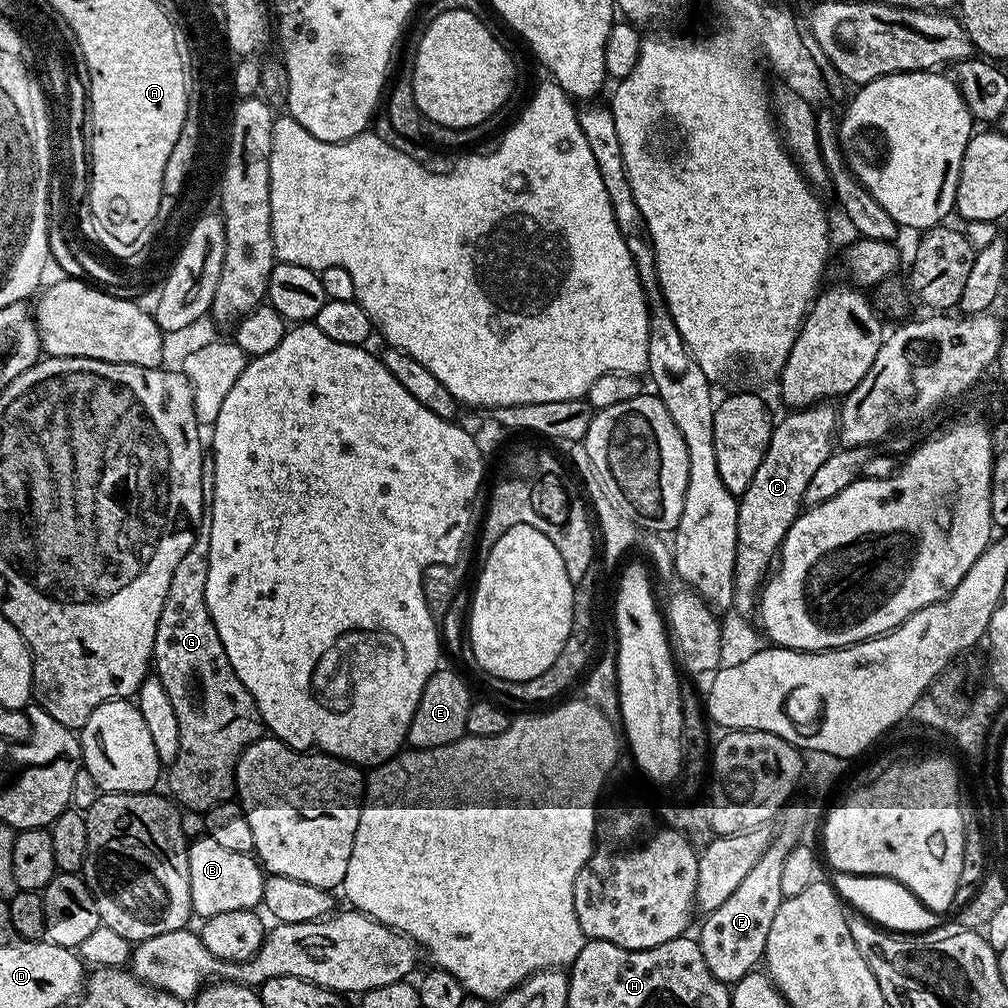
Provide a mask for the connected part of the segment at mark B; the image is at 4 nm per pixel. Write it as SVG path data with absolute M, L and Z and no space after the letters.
M200 834L188 846L190 866L190 890L192 911L197 917L207 918L214 914L226 914L234 910L256 910L264 899L265 869L252 852L226 850L214 838Z

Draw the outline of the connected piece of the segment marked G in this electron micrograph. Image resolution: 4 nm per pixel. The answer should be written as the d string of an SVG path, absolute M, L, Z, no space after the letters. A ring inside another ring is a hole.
M201 526L196 530L196 541L182 557L182 562L170 577L170 590L166 590L166 602L162 602L162 614L158 618L158 630L152 647L152 664L154 674L166 686L166 694L170 694L170 703L174 706L174 715L178 718L178 734L180 749L178 758L167 769L166 784L171 799L181 809L189 808L192 812L203 814L214 806L229 803L236 790L236 764L240 756L255 740L265 735L266 725L260 716L258 706L242 686L238 674L234 674L234 666L230 666L230 658L226 658L226 650L222 646L222 638L218 638L218 630L210 618L210 610L206 606L206 574L210 574L210 530Z

